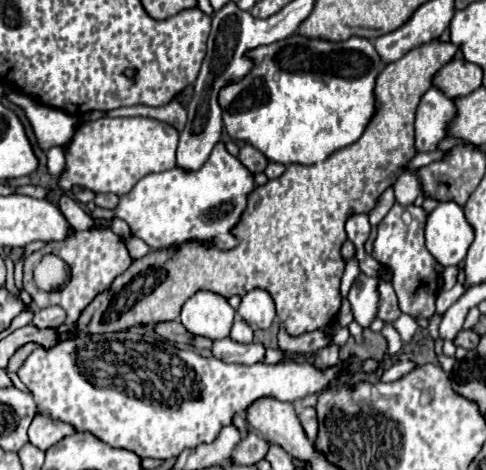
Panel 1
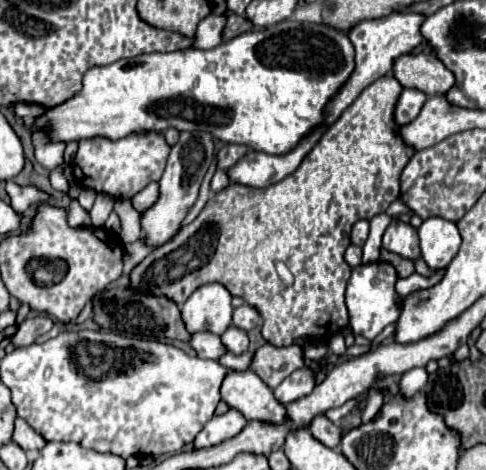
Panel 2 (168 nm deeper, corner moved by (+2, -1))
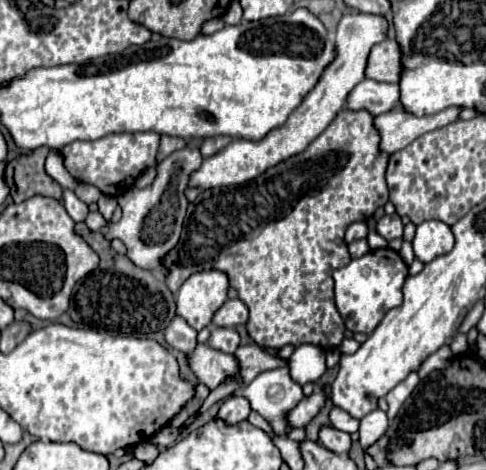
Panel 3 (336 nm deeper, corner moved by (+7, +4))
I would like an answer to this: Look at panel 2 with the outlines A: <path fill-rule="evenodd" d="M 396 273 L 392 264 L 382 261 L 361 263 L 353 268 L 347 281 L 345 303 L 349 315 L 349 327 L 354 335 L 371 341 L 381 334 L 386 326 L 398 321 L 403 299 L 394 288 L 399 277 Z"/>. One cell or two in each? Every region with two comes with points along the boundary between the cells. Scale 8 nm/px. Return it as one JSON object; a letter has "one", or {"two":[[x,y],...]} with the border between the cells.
{"A":"one"}

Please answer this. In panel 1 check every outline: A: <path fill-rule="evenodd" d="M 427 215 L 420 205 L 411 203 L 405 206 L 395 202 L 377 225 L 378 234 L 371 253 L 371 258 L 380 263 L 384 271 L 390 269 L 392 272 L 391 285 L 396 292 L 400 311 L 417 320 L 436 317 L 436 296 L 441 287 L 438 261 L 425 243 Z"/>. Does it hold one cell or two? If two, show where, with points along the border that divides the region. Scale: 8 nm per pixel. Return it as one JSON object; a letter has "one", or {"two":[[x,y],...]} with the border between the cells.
{"A":"one"}

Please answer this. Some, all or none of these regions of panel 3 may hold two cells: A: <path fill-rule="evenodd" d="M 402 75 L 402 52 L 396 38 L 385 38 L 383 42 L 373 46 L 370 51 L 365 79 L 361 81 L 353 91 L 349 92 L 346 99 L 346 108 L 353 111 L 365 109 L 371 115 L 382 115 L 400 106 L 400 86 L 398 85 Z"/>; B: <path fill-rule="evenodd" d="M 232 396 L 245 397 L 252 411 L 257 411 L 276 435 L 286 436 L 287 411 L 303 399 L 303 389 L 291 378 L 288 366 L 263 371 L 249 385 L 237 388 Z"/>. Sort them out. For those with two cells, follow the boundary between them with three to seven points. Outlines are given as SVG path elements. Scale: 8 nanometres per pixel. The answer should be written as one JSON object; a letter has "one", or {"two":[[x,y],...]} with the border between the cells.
{"A":{"two":[[366,78],[382,81],[397,84]]},"B":"one"}

